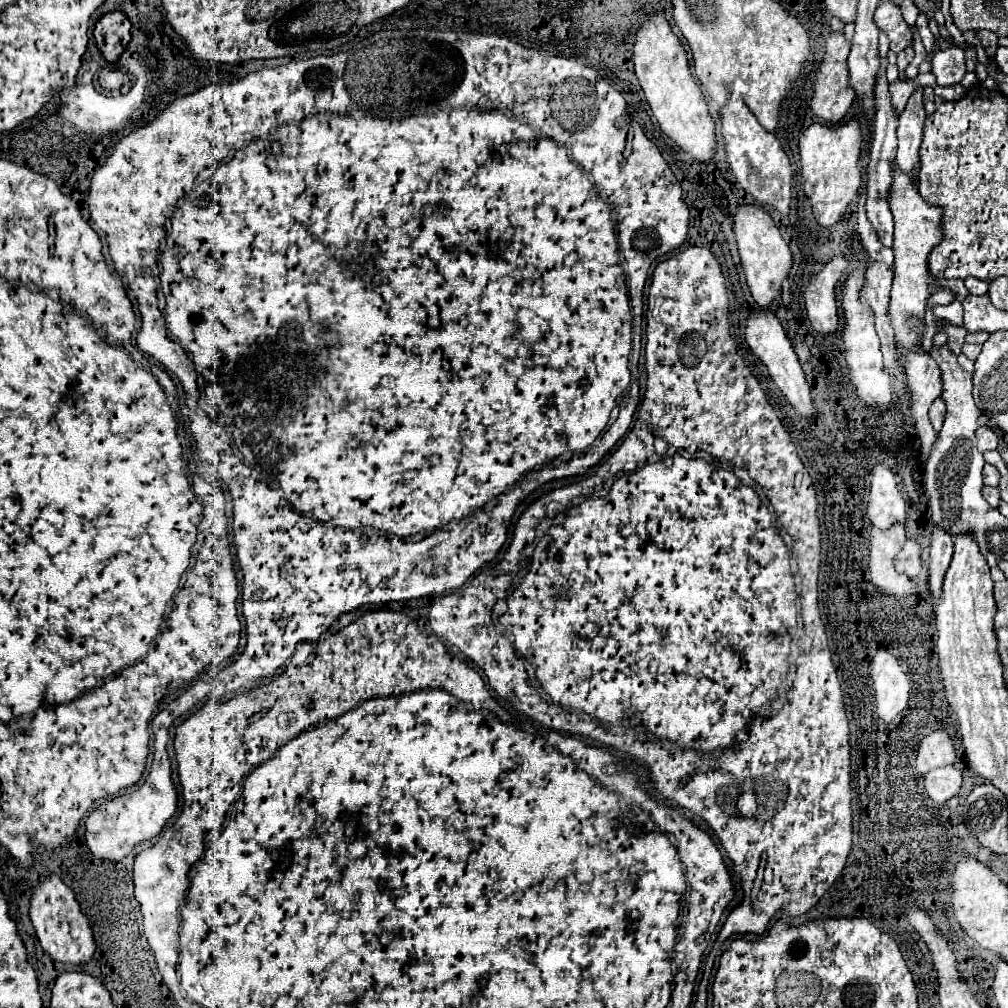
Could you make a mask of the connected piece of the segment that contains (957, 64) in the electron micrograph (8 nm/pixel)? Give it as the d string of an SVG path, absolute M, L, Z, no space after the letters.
M950 47L944 51L936 51L932 59L932 73L936 75L938 85L956 85L966 75L966 59L960 47Z

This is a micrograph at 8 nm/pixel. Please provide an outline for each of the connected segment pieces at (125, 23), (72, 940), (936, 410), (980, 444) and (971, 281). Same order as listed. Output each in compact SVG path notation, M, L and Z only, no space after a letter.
M110 11L96 21L96 45L106 61L118 61L130 41L130 21L122 11Z
M48 875L42 883L38 883L32 889L30 919L36 929L40 945L44 947L44 951L50 953L52 959L62 963L74 963L74 965L86 963L92 959L96 945L94 945L90 923L86 915L82 915L72 889L58 875Z
M936 399L930 407L930 421L932 421L932 427L936 431L940 431L942 423L944 423L944 413L946 413L946 407L944 407L944 401L942 399Z
M978 427L976 429L977 447L981 453L988 450L996 450L998 446L998 433L990 427Z
M968 277L968 279L964 279L964 283L966 283L966 289L970 295L984 295L990 285L988 281L980 281L976 277Z

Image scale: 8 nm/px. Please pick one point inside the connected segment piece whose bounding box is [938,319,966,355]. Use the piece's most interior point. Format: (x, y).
(956, 335)

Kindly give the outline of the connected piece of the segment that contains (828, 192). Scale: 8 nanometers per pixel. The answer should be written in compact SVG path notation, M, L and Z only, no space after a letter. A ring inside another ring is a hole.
M856 119L842 123L812 123L800 135L800 163L804 181L802 187L812 203L816 221L824 227L834 225L842 217L842 213L862 187L862 177L856 167L860 147L862 147L862 127ZM850 123L856 123L858 127L850 127Z

